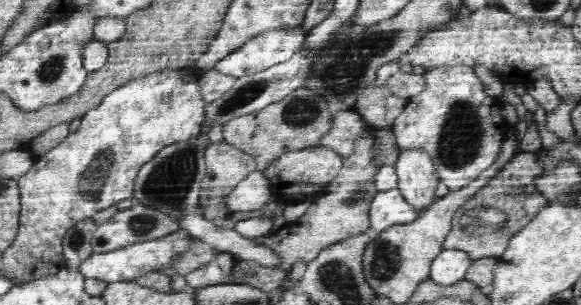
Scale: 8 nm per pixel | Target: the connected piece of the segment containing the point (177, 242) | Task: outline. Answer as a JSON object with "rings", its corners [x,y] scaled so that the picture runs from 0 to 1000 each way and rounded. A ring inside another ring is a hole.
{"rings":[[[310,751],[275,784],[231,797],[229,807],[207,810],[196,823],[160,830],[136,869],[136,892],[146,911],[170,915],[186,928],[231,921],[236,908],[251,902],[258,889],[277,889],[286,866],[293,862],[296,843],[306,836],[308,826],[322,820],[329,784],[334,784],[334,777],[327,764]]]}

